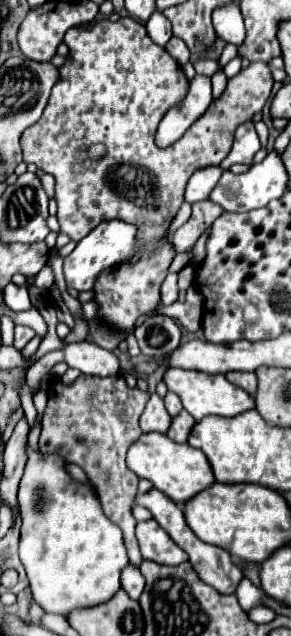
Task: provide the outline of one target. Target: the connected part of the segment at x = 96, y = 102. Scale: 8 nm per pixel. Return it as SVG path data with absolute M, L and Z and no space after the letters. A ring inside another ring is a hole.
M121 17L115 23L109 19L95 19L87 27L71 27L65 33L65 45L71 49L71 59L65 61L65 65L59 69L61 77L53 87L49 105L45 107L41 119L21 135L23 161L35 163L37 169L55 177L55 201L59 207L57 219L61 233L69 235L71 239L83 239L93 227L99 225L99 221L109 219L123 219L125 223L135 223L141 227L141 233L137 233L137 251L143 251L143 255L135 263L131 257L119 263L119 267L103 271L93 287L93 301L99 305L97 319L119 333L129 333L137 317L153 311L159 303L159 287L167 277L169 265L175 257L173 245L169 241L161 241L165 239L171 221L185 201L183 195L189 177L197 169L219 165L227 157L237 125L251 121L253 115L259 113L267 103L273 89L273 75L267 63L249 63L249 67L241 69L239 75L229 79L221 99L213 101L207 113L199 117L179 141L167 149L159 149L153 139L155 129L167 109L177 105L187 95L189 81L183 75L179 63L175 63L175 59L171 59L163 47L149 39L145 25L131 17ZM93 143L107 145L107 155L99 161L87 157L87 149Z

